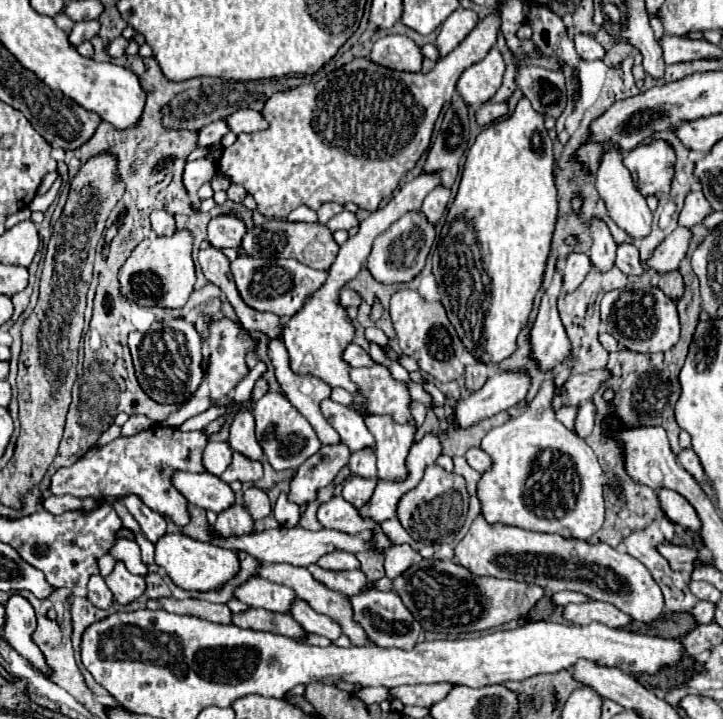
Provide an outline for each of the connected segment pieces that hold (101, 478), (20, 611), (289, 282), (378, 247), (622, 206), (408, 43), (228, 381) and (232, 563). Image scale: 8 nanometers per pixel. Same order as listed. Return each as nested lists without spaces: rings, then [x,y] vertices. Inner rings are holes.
[[[149,429],[149,431],[141,431],[137,435],[131,437],[117,437],[115,441],[111,441],[105,447],[93,449],[91,453],[83,455],[79,461],[75,461],[71,467],[61,467],[53,473],[51,477],[51,485],[49,485],[49,493],[53,495],[73,495],[73,497],[113,497],[119,499],[121,495],[125,495],[125,491],[133,491],[137,495],[141,495],[141,499],[145,499],[145,505],[149,505],[153,511],[171,517],[177,525],[185,525],[189,521],[187,515],[187,499],[177,493],[177,489],[171,485],[171,473],[181,469],[181,471],[193,471],[193,473],[201,473],[205,471],[201,467],[201,451],[207,443],[205,433],[201,431],[179,431],[179,429]]]
[[[11,593],[11,597],[5,601],[3,639],[35,669],[39,669],[43,675],[49,675],[49,667],[45,667],[45,657],[31,639],[33,627],[35,627],[35,611],[31,603],[19,593]]]
[[[231,248],[223,249],[223,253],[230,262],[233,261],[231,275],[241,299],[245,301],[245,305],[261,313],[267,311],[275,315],[293,315],[293,311],[297,311],[297,307],[301,307],[301,303],[305,301],[305,295],[321,287],[321,283],[327,279],[327,271],[315,271],[295,259],[263,259],[245,253],[237,255],[237,250]]]
[[[409,211],[401,219],[397,219],[387,231],[377,235],[377,239],[373,241],[373,249],[367,257],[367,269],[373,275],[373,279],[383,285],[409,283],[423,271],[433,239],[435,239],[435,229],[433,225],[425,223],[421,211]]]
[[[611,149],[609,153],[605,153],[605,159],[601,161],[601,167],[597,171],[597,181],[595,187],[601,195],[601,199],[607,205],[607,211],[611,215],[611,219],[625,229],[625,233],[631,239],[645,239],[651,233],[651,221],[653,221],[653,213],[649,211],[645,197],[635,189],[631,173],[623,167],[623,153],[619,149]]]
[[[387,35],[375,41],[371,49],[371,61],[397,71],[419,71],[421,49],[405,35]]]
[[[219,319],[211,325],[207,345],[211,355],[207,385],[211,391],[211,399],[217,401],[225,397],[247,375],[245,353],[251,349],[253,343],[235,323]]]
[[[165,533],[155,543],[155,563],[165,569],[171,581],[189,591],[211,591],[227,583],[239,569],[237,553],[231,549],[223,549],[205,541],[197,541],[183,533]]]

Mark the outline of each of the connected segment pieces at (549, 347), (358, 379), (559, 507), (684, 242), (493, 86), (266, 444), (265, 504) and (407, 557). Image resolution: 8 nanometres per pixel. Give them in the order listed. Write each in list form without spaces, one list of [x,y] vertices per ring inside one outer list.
[[[555,271],[545,281],[545,293],[537,319],[529,331],[531,359],[537,361],[543,373],[557,369],[565,359],[571,357],[571,341],[557,313],[557,297],[561,293],[561,275]]]
[[[383,365],[353,367],[351,379],[367,397],[367,407],[371,413],[389,413],[397,423],[405,423],[407,419],[411,419],[411,397],[407,387],[395,381]]]
[[[553,377],[545,379],[535,399],[527,405],[527,409],[519,417],[511,419],[501,427],[491,429],[483,437],[481,449],[491,457],[491,469],[481,473],[481,479],[477,483],[481,515],[489,525],[499,523],[527,531],[589,539],[595,531],[601,529],[605,519],[605,503],[603,503],[605,475],[591,447],[583,439],[579,439],[573,431],[569,431],[563,423],[557,421],[551,409],[553,389],[555,389]]]
[[[677,227],[671,235],[665,237],[665,241],[651,253],[647,259],[647,267],[657,273],[671,273],[679,267],[681,259],[687,253],[691,233],[685,227]]]
[[[493,47],[485,59],[481,59],[479,63],[471,65],[469,69],[465,69],[457,81],[457,93],[461,95],[461,99],[475,107],[481,105],[485,101],[489,101],[497,89],[501,87],[503,81],[503,73],[505,73],[505,63],[503,57],[499,53],[497,47]]]
[[[267,393],[253,403],[253,417],[257,425],[257,441],[273,469],[297,469],[303,461],[315,455],[321,447],[309,421],[283,397],[281,393]]]
[[[249,487],[249,489],[245,489],[243,497],[245,497],[245,507],[255,521],[263,519],[271,513],[271,501],[265,491],[261,491],[257,487]]]
[[[407,543],[393,545],[389,551],[385,551],[385,573],[389,579],[393,579],[419,561],[421,561],[421,555],[411,545]]]

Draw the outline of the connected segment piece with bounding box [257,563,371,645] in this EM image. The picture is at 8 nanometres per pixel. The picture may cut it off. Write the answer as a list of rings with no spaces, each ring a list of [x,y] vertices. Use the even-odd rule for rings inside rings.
[[[261,563],[257,567],[257,575],[263,577],[263,579],[269,579],[269,581],[275,581],[275,583],[281,583],[281,585],[287,585],[289,589],[295,591],[295,595],[305,601],[309,607],[313,607],[315,611],[321,611],[329,617],[333,617],[335,621],[339,621],[343,633],[351,639],[353,645],[369,645],[371,641],[365,639],[365,631],[361,631],[361,627],[357,627],[357,623],[353,623],[353,617],[351,617],[351,611],[349,611],[349,603],[345,599],[343,593],[337,593],[337,591],[331,591],[327,589],[325,585],[317,583],[309,571],[305,567],[293,567],[293,565],[283,565],[283,563]]]

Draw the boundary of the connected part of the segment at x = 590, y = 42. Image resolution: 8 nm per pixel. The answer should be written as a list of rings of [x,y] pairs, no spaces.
[[[577,33],[573,37],[573,43],[575,43],[575,51],[581,59],[585,61],[593,61],[593,59],[601,59],[605,55],[605,49],[591,37],[591,35],[585,35],[585,33]]]

